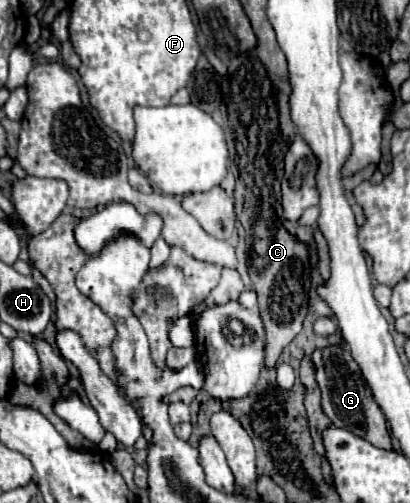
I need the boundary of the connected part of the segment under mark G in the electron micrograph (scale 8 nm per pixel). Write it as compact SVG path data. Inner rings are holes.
M338 344L334 346L326 346L322 350L322 360L324 360L324 370L328 380L318 380L318 386L322 390L322 408L324 414L336 424L336 426L344 426L350 428L354 434L362 436L364 440L372 442L378 448L392 448L390 444L390 432L386 428L386 418L380 410L380 406L376 404L372 390L368 388L360 366L356 364L354 356L350 354L348 348L342 348Z

